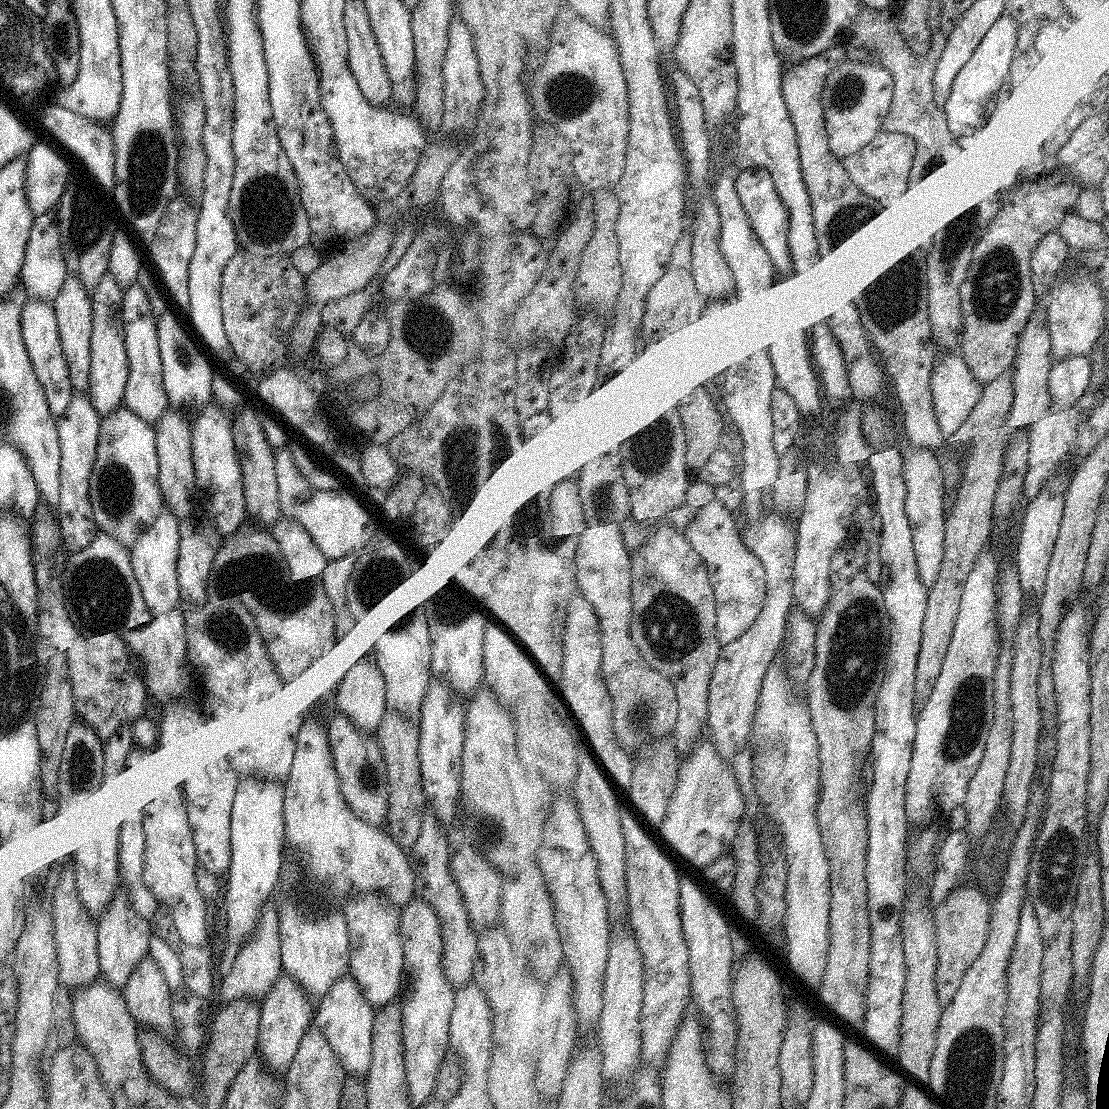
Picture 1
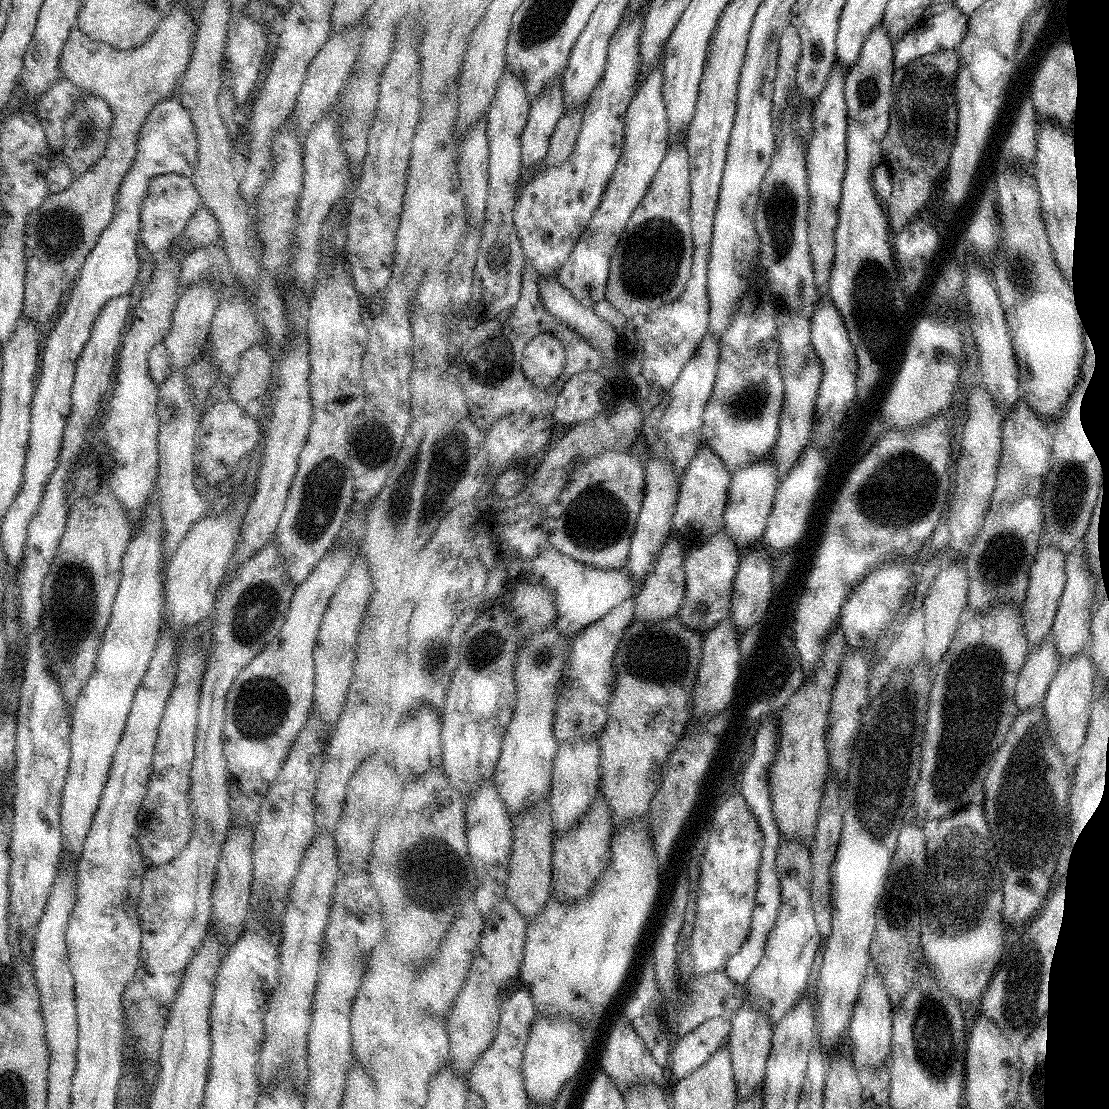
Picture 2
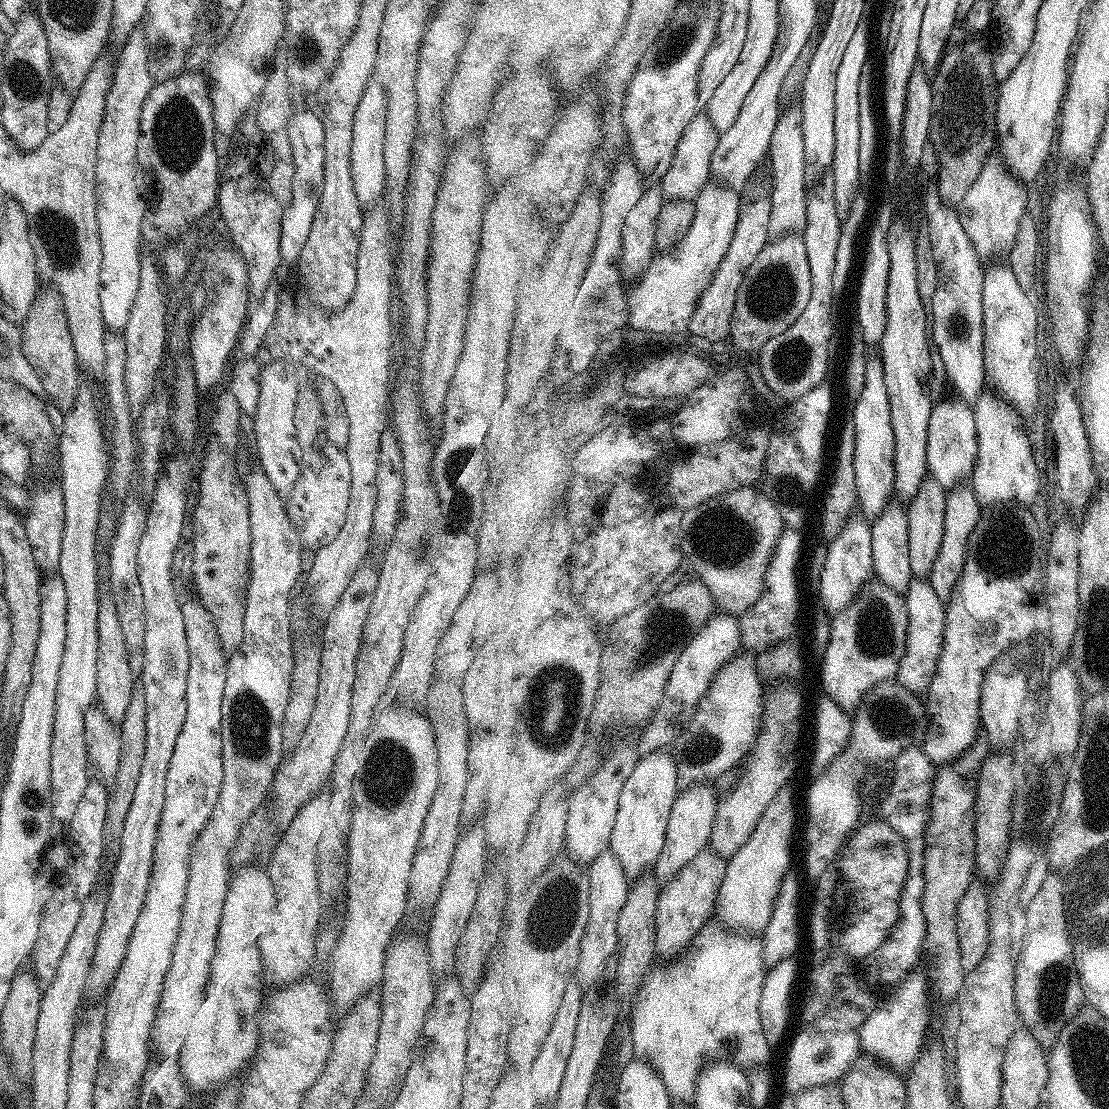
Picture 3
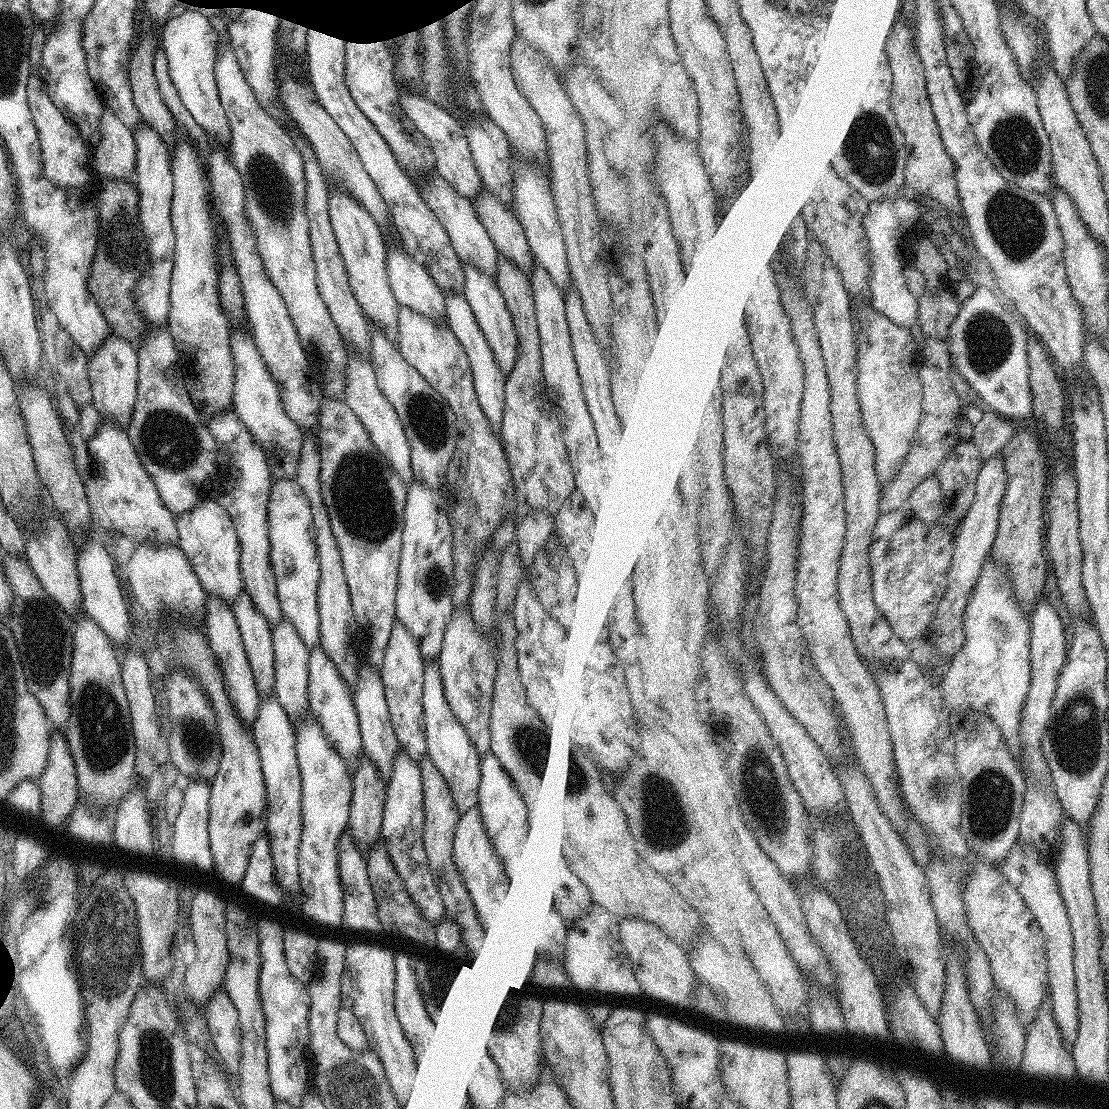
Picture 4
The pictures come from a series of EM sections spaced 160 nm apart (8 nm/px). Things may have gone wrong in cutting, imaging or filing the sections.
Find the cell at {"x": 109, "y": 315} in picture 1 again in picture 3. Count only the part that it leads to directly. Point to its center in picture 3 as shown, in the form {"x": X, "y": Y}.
{"x": 891, "y": 553}

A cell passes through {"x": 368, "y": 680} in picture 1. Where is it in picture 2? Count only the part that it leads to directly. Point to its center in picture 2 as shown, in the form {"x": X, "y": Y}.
{"x": 577, "y": 772}

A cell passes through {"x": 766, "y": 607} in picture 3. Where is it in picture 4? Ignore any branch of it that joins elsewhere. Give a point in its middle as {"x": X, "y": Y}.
{"x": 447, "y": 743}

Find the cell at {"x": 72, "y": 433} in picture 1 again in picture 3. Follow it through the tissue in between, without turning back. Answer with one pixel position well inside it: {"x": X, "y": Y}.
{"x": 926, "y": 610}

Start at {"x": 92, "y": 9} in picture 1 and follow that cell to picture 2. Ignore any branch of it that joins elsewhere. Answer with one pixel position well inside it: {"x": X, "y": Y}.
{"x": 827, "y": 152}

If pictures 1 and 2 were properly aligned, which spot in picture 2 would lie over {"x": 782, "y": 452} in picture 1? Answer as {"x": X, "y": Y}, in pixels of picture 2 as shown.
{"x": 162, "y": 400}

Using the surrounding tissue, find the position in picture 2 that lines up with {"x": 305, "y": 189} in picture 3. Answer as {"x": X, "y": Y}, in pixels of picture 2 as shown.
{"x": 224, "y": 184}

